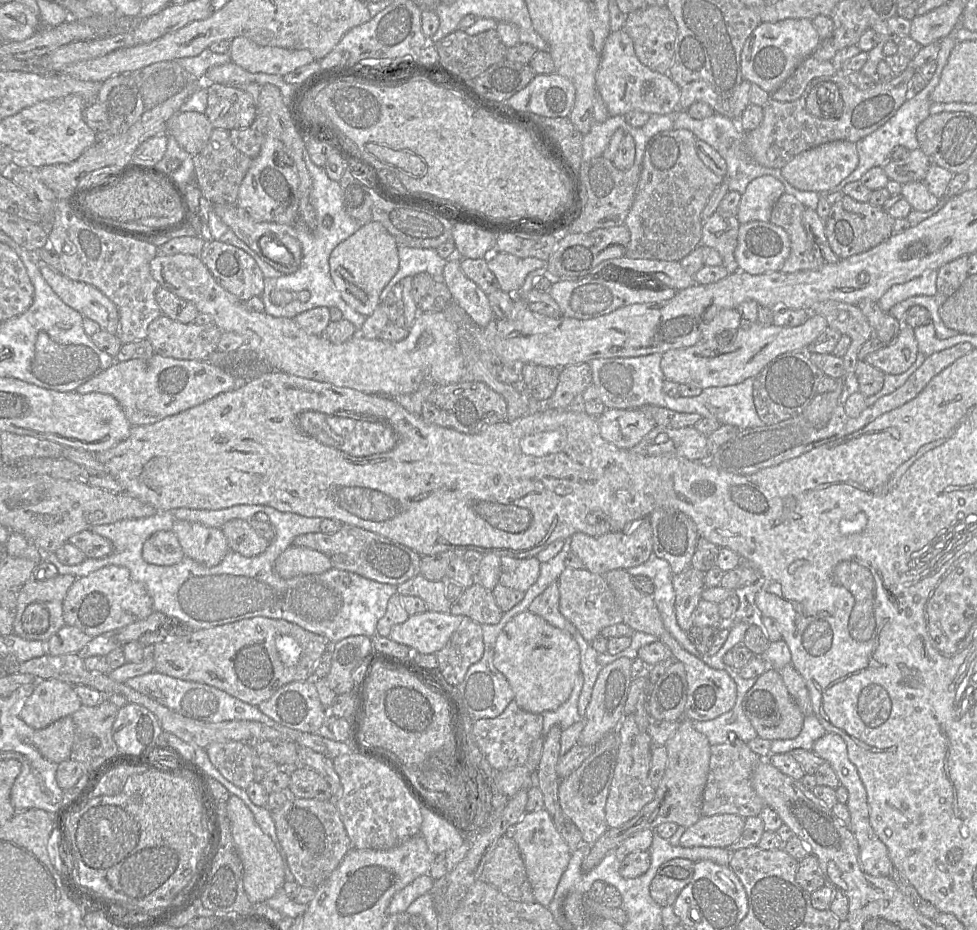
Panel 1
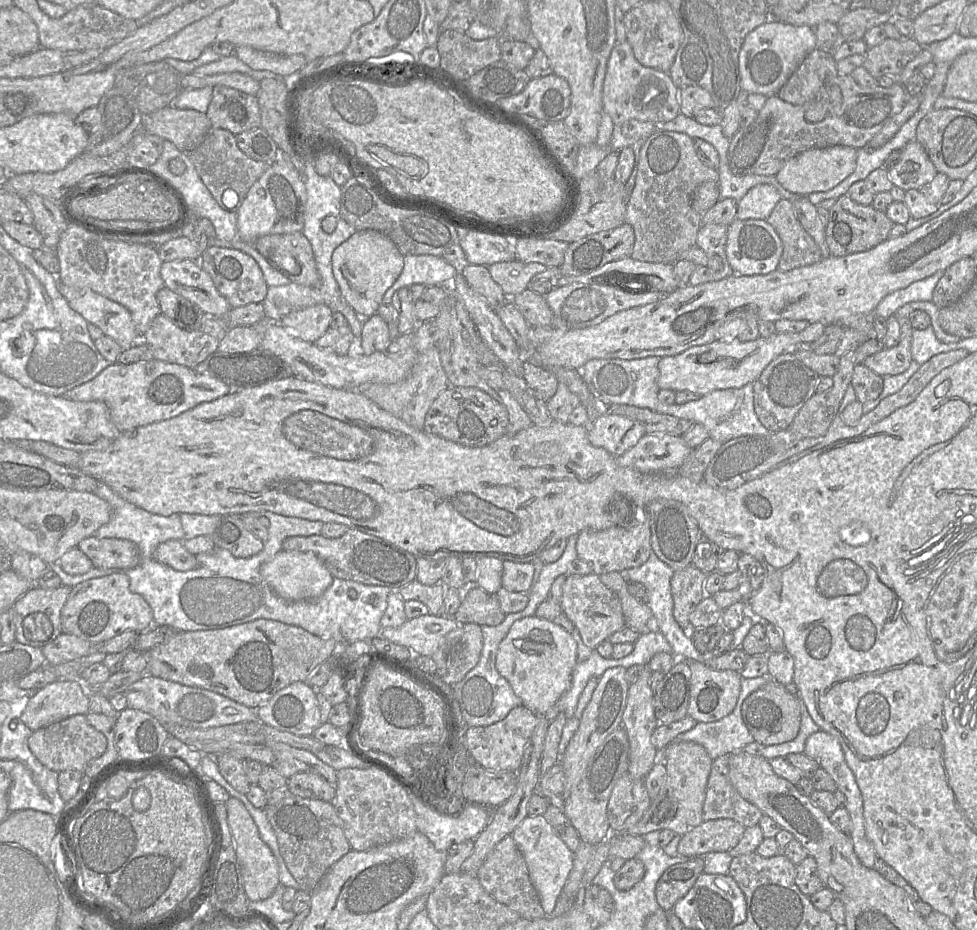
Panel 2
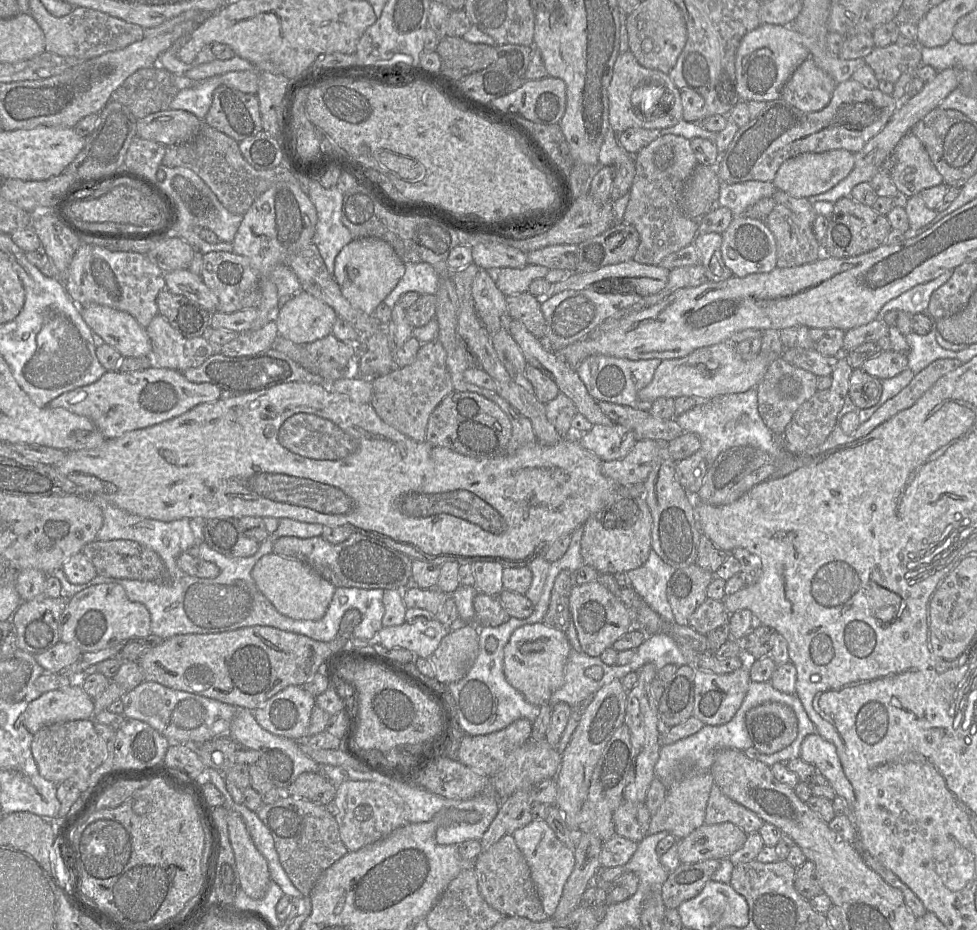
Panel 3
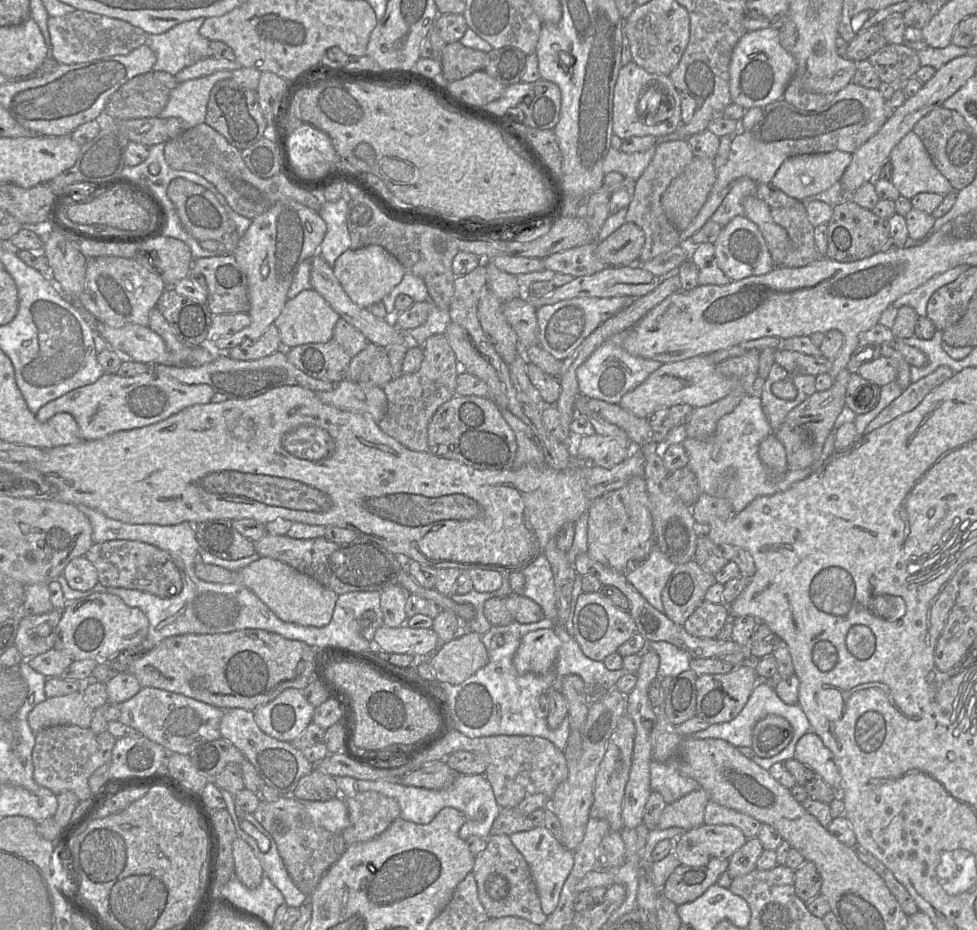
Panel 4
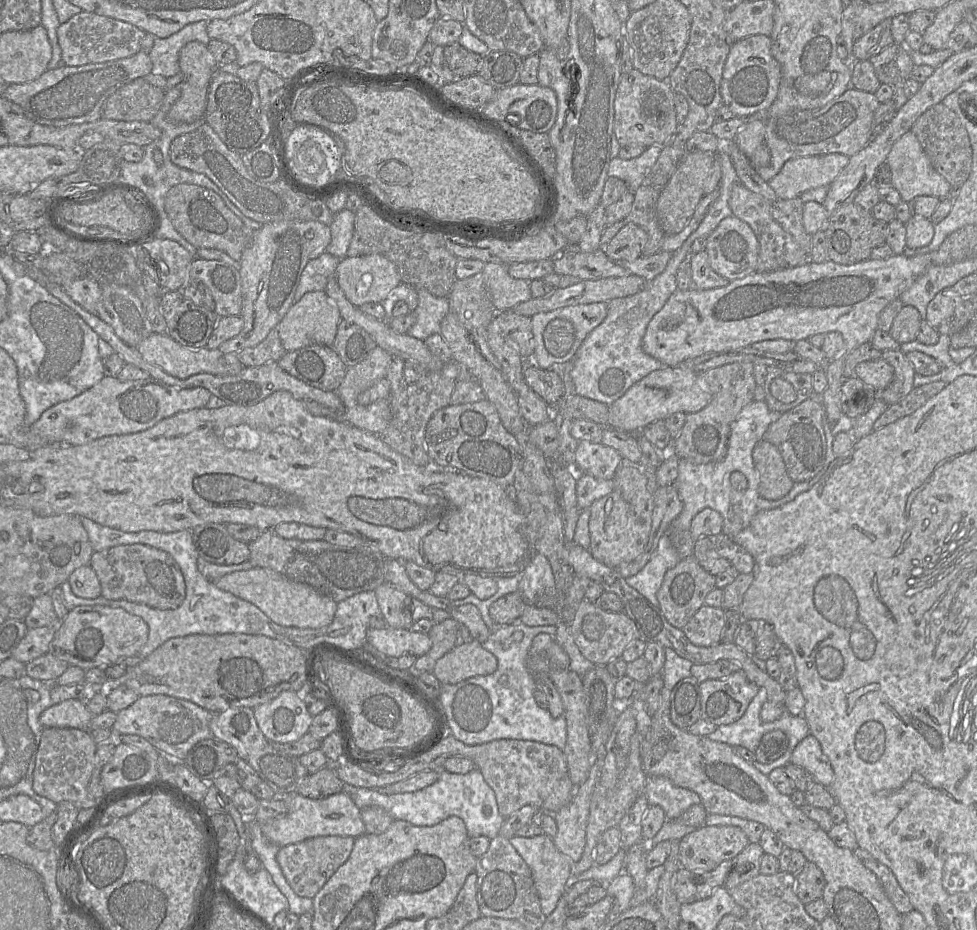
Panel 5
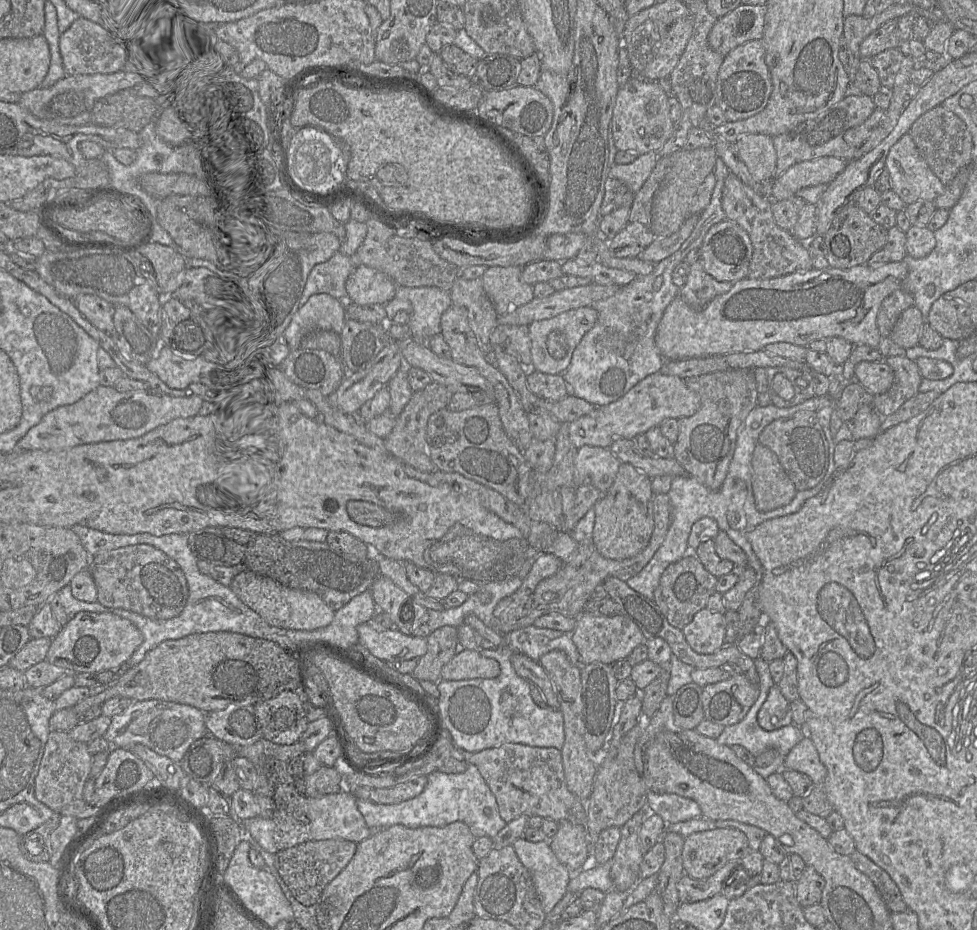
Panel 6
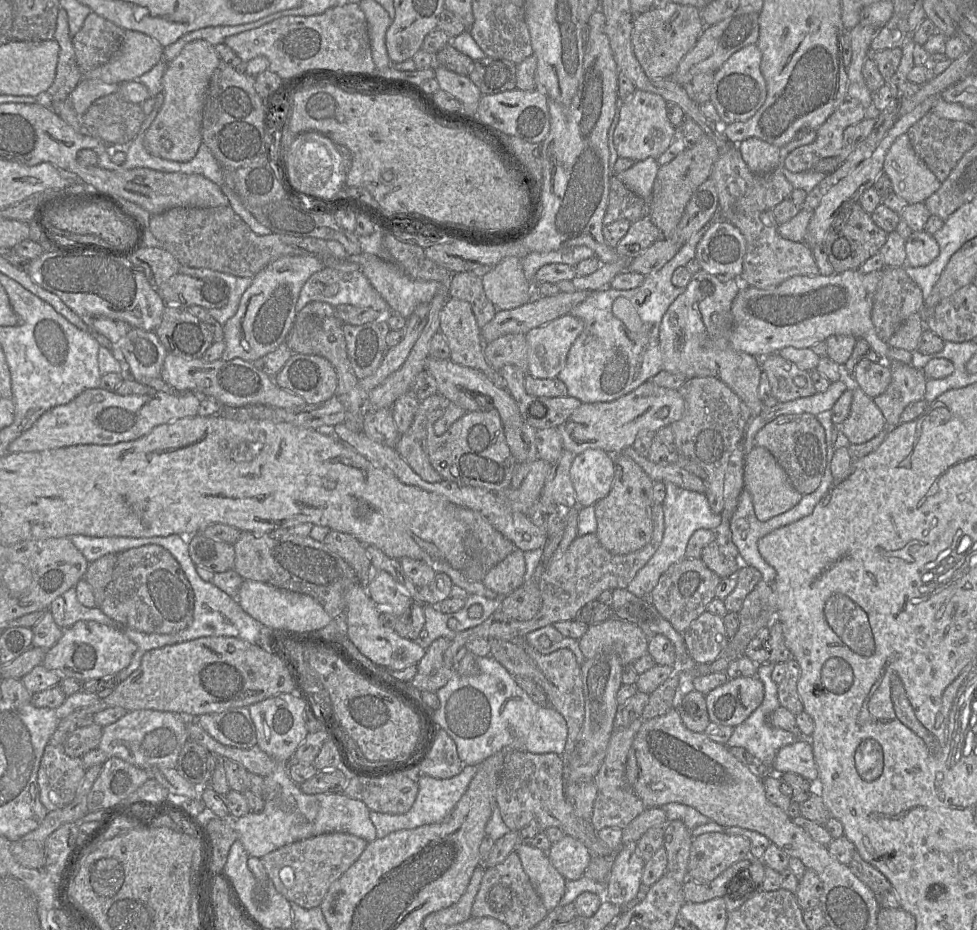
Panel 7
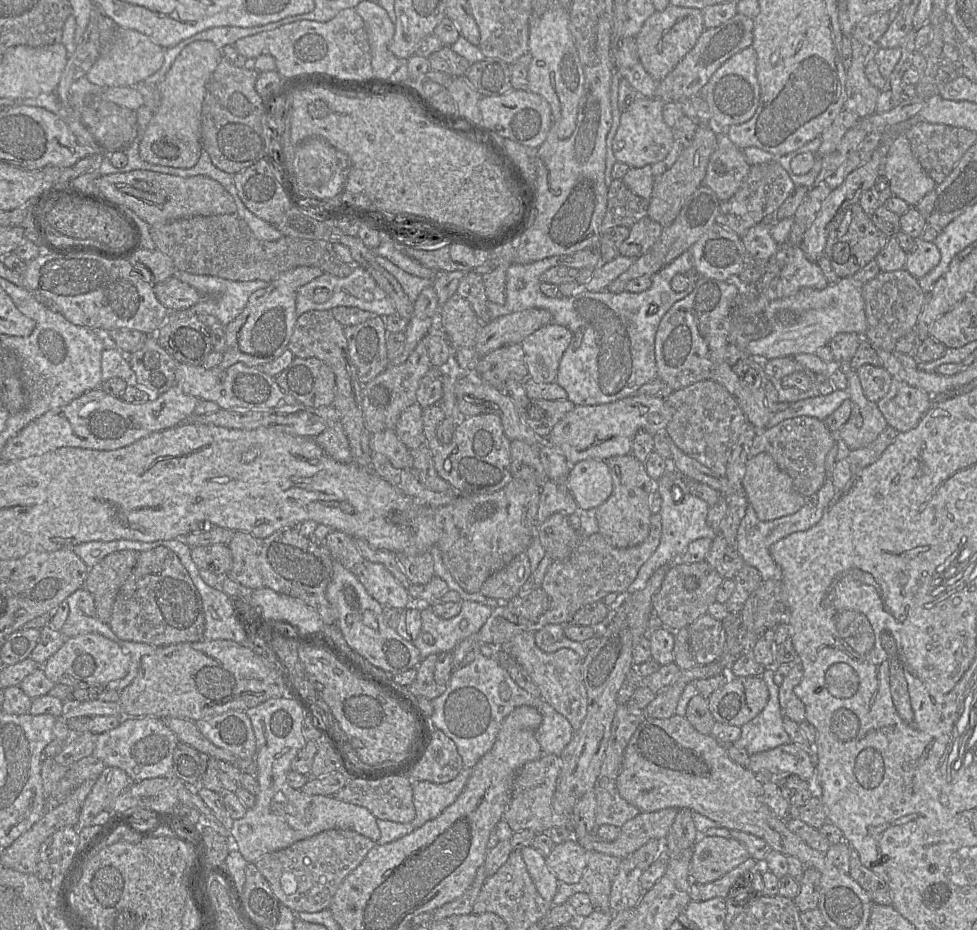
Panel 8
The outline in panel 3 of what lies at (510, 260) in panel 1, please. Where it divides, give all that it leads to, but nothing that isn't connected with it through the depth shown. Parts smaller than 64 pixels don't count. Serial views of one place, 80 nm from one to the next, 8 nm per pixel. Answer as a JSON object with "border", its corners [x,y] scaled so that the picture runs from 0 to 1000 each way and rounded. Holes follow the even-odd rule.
{"border":[[[540,284],[536,288],[513,288],[506,291],[509,309],[517,318],[532,316],[540,313],[548,300],[557,300],[561,289],[558,286]]]}

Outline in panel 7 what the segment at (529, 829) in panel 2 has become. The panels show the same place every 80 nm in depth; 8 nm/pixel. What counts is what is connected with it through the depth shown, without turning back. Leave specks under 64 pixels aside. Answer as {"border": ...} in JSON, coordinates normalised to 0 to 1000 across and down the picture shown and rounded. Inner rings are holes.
{"border":[[[537,906],[531,908],[527,915],[559,978],[568,977],[577,962],[579,945],[565,930],[560,916]]]}

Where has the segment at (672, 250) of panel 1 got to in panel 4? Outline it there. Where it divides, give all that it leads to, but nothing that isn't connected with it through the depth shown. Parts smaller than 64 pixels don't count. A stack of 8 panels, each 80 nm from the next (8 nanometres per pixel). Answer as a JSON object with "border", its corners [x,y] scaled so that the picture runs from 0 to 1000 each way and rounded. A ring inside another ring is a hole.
{"border":[[[703,149],[676,153],[671,157],[666,174],[651,195],[640,237],[650,240],[660,251],[660,262],[653,282],[662,282],[696,262],[696,249],[684,237],[677,220],[677,212],[688,194],[699,184],[709,169]]]}

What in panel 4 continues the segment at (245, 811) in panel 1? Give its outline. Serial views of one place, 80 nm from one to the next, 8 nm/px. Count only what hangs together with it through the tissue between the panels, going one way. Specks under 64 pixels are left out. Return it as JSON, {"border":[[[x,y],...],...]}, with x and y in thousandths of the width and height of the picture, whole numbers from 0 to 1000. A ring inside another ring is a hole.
{"border":[[[243,899],[237,908],[241,941],[253,955],[263,955],[268,946],[269,933],[259,913]]]}

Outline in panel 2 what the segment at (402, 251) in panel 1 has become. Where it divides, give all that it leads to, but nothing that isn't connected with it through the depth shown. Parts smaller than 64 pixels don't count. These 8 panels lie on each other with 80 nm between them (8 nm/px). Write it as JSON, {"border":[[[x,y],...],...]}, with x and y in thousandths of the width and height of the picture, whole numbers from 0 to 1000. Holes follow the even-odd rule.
{"border":[[[415,274],[414,287],[402,306],[394,314],[391,325],[400,326],[404,314],[423,305],[435,308],[461,308],[471,292],[470,285],[463,285],[453,276],[444,274]]]}

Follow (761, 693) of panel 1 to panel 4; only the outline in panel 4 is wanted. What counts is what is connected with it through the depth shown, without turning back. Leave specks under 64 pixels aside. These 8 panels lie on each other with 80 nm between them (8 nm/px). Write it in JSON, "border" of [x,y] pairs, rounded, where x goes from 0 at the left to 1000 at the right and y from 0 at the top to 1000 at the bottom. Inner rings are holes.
{"border":[[[785,769],[770,785],[769,804],[775,813],[788,815],[802,806],[811,792],[812,784],[803,772]]]}

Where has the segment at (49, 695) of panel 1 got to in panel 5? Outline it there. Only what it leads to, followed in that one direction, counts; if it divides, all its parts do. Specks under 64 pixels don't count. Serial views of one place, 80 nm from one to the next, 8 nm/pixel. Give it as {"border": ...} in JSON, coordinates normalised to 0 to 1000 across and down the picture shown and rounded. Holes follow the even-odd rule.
{"border":[[[70,752],[46,762],[40,775],[44,782],[90,784],[94,771],[88,755]]]}

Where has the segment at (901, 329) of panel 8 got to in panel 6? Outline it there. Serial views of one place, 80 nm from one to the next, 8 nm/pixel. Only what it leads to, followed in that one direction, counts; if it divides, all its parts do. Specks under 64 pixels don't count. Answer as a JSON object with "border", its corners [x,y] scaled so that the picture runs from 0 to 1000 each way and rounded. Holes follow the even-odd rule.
{"border":[[[923,310],[908,318],[903,324],[897,342],[901,361],[910,362],[921,338],[932,329],[936,329],[936,320]]]}

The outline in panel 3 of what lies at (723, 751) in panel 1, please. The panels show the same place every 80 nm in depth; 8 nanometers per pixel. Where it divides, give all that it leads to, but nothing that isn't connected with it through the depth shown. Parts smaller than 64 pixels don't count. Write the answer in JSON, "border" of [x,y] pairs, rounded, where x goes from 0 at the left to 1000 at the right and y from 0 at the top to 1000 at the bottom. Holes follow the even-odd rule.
{"border":[[[730,843],[724,862],[721,885],[723,887],[748,884],[764,897],[776,895],[782,883],[771,872],[748,860]]]}

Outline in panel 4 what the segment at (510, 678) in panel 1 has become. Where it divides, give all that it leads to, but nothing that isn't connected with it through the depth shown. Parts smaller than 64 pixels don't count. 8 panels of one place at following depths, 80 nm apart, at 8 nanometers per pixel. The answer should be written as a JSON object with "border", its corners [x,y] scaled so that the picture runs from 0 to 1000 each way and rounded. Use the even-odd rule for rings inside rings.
{"border":[[[551,676],[537,682],[525,706],[531,725],[558,725],[567,719],[574,688],[565,676]]]}

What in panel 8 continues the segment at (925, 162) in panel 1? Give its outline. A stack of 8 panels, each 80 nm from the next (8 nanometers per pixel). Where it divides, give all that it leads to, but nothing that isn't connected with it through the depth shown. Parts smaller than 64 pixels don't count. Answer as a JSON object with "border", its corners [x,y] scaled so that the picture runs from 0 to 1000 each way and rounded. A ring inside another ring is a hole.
{"border":[[[925,143],[910,157],[904,188],[911,197],[913,209],[932,223],[937,223],[959,199],[934,167]]]}

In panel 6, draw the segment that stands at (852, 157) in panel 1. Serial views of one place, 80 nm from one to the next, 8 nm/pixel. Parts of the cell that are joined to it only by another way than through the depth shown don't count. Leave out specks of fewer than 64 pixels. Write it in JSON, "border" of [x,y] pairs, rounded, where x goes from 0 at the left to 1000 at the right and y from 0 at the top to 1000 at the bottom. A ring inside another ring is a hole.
{"border":[[[842,168],[815,175],[788,196],[788,214],[807,214],[823,201],[846,199],[865,182],[868,174],[859,169]]]}

